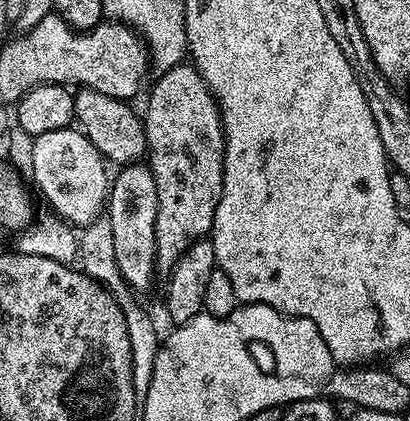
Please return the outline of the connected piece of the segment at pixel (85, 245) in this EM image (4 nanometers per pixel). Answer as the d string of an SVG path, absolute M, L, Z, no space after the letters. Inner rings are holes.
M105 215L98 217L93 223L82 226L78 234L78 268L82 269L89 279L98 281L103 288L109 290L113 299L121 307L125 315L125 323L129 331L129 343L131 344L131 367L133 369L133 387L136 398L142 399L149 391L149 379L153 375L153 363L161 344L161 333L155 330L155 321L143 310L143 305L138 301L136 290L128 289L125 279L117 267L113 248L113 227L111 220Z

